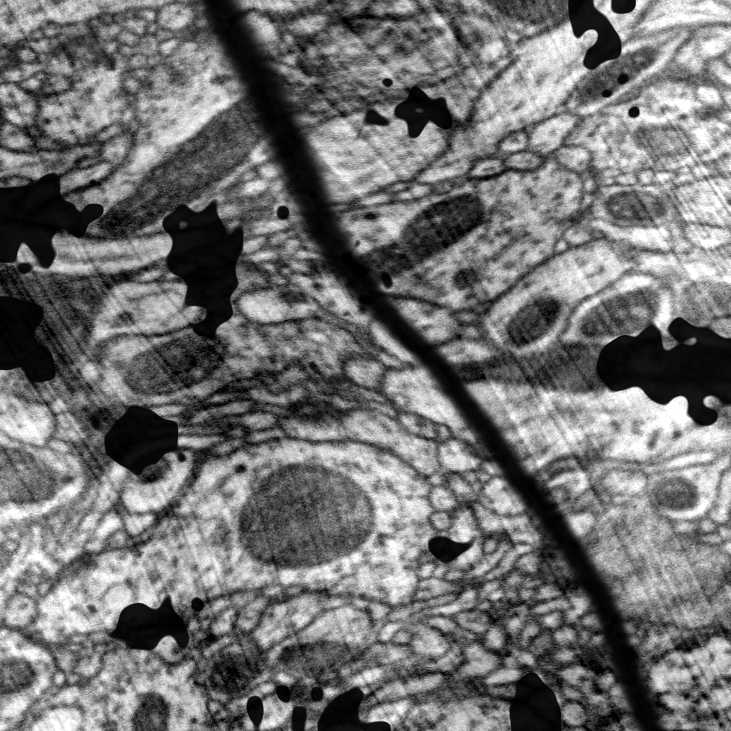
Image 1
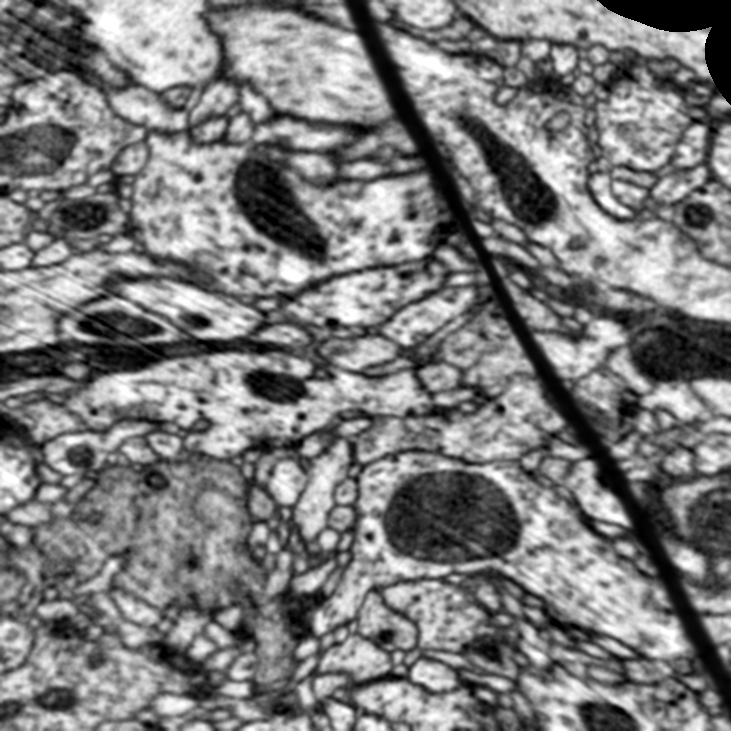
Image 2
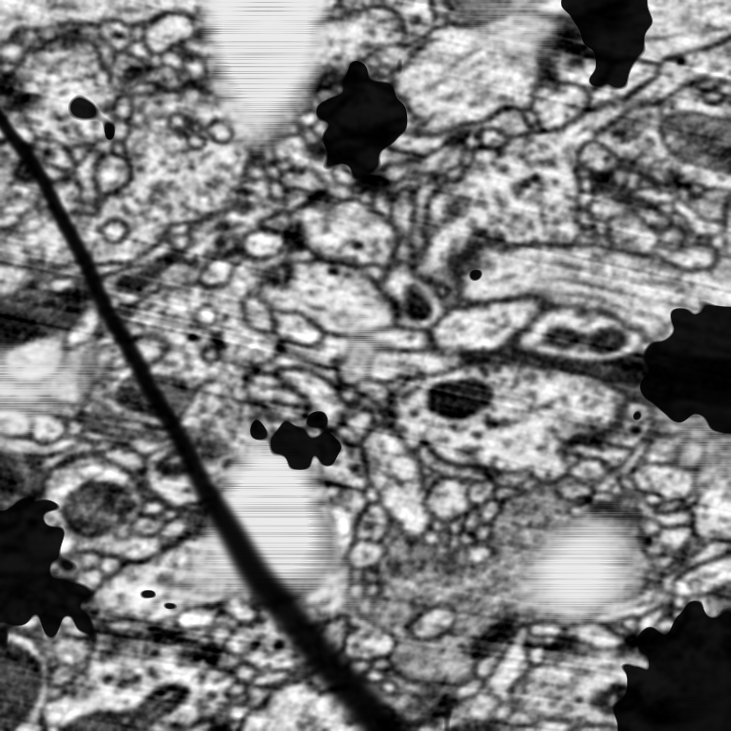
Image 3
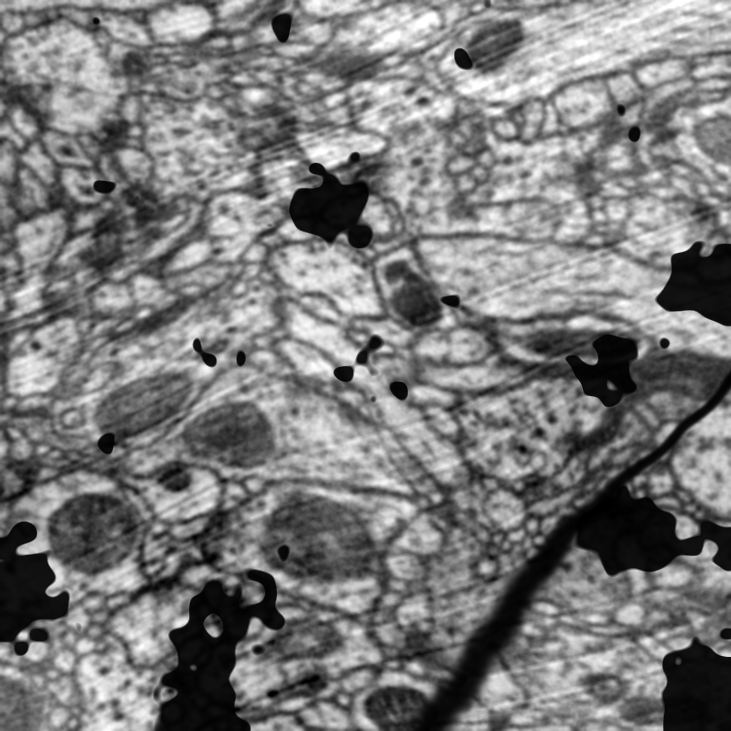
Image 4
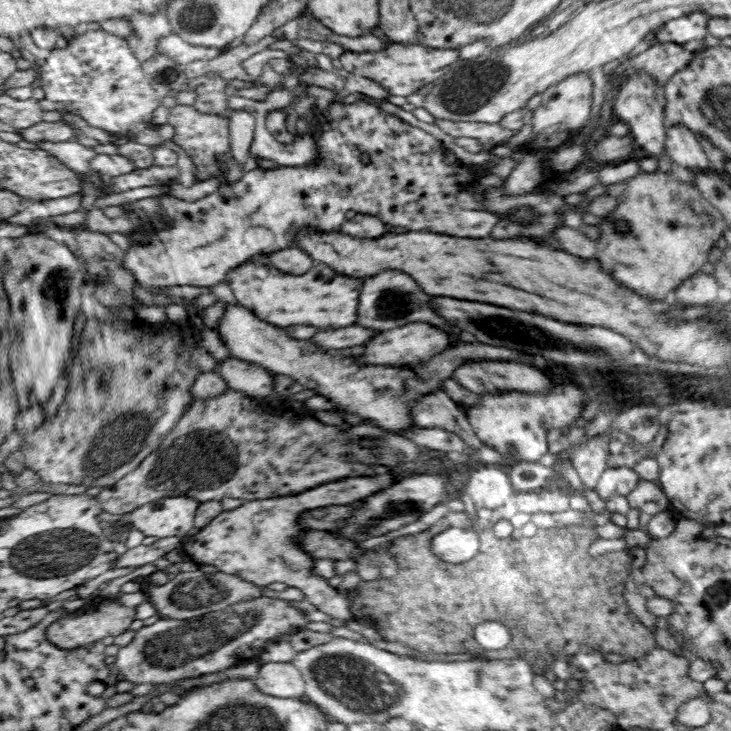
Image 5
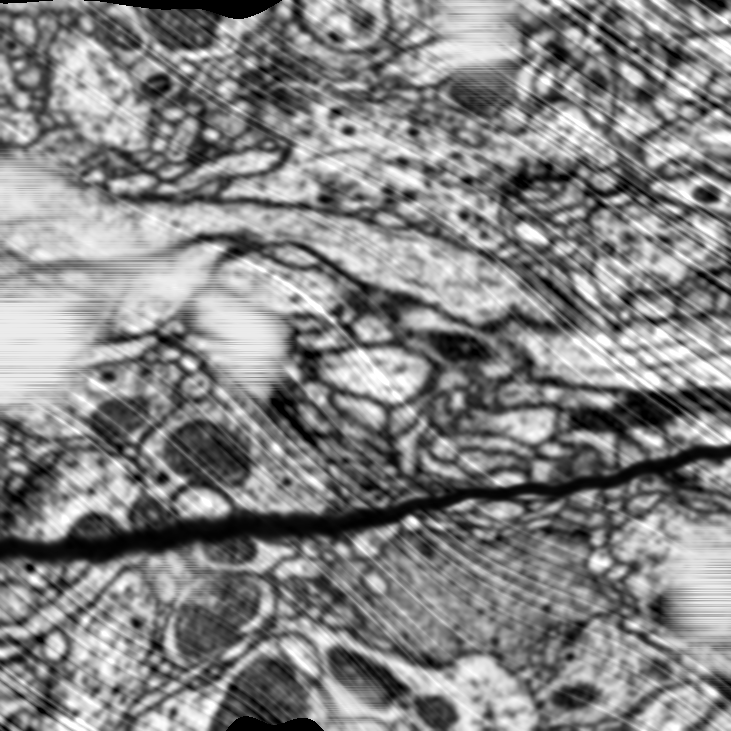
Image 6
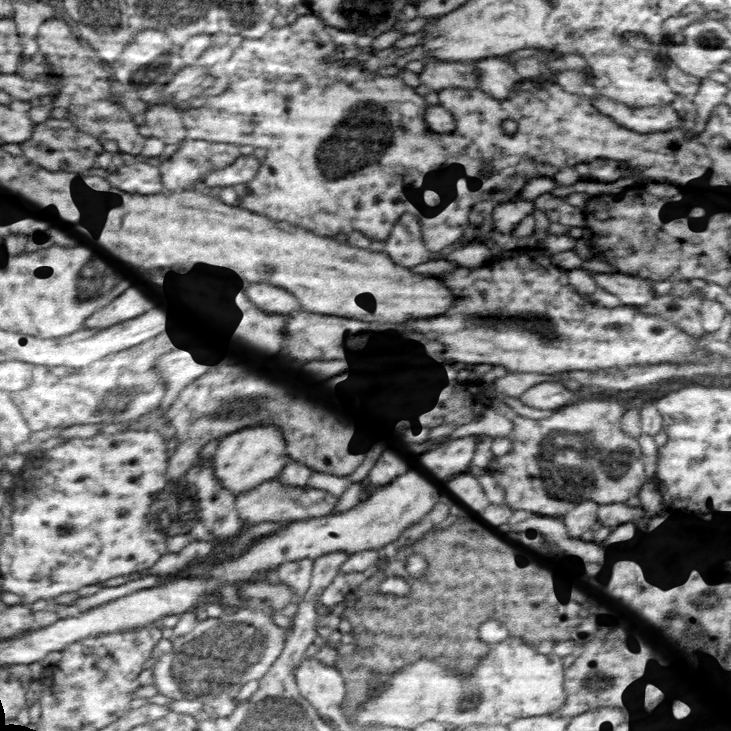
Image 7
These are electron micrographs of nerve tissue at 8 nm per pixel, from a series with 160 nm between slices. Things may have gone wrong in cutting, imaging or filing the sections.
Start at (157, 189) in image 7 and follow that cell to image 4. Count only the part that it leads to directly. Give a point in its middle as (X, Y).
(85, 186)

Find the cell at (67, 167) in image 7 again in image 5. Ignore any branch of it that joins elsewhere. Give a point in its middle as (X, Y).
(58, 132)

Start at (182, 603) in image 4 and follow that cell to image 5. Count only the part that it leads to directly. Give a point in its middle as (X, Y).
(101, 620)

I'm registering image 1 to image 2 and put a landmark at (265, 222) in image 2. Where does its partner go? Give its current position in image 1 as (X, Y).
(443, 239)

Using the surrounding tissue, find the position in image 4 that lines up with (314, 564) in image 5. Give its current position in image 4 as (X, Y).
(362, 589)

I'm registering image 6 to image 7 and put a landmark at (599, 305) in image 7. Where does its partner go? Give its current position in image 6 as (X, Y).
(607, 316)

